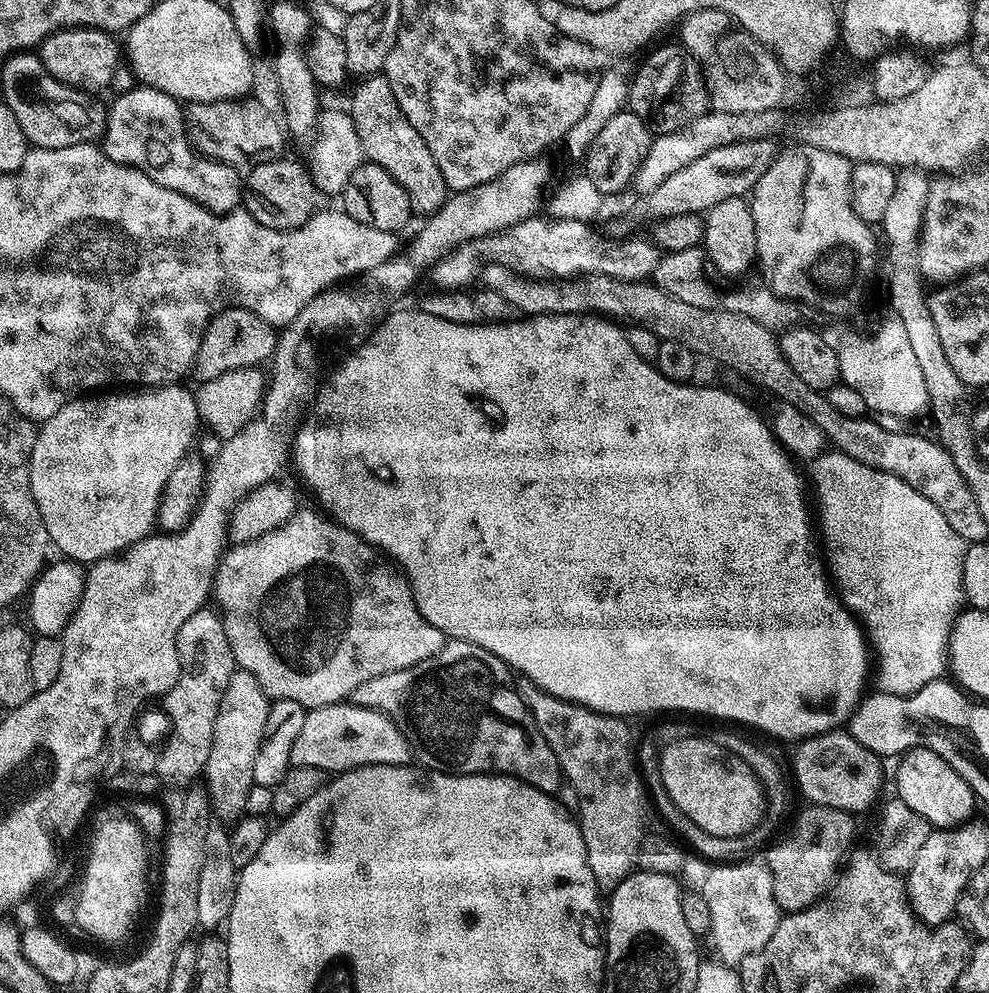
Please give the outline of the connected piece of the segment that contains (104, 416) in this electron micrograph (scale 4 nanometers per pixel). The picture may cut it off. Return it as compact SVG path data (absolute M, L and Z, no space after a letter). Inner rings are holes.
M183 383L144 386L139 390L104 390L99 394L81 394L76 399L66 402L58 414L39 425L34 450L30 454L30 490L34 494L34 502L38 502L38 514L42 514L42 522L46 526L51 547L60 551L61 557L76 561L81 566L91 566L104 556L115 556L123 553L131 544L143 540L153 531L157 523L157 507L162 490L179 460L190 452L197 439L198 417L194 407L194 396L184 389Z

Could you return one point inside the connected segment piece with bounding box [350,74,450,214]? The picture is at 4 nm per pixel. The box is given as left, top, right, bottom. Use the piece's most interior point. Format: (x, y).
(388, 140)

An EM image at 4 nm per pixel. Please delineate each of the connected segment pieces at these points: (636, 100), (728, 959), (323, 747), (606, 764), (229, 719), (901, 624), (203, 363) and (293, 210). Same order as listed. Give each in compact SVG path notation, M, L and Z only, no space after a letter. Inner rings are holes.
M679 43L655 48L647 53L649 56L635 69L628 95L628 108L635 116L642 118L649 129L657 133L676 132L709 111L710 88L706 83L705 69L700 69L703 68L701 61Z
M763 863L722 864L709 867L702 891L710 906L710 930L706 937L716 951L715 959L727 966L739 966L746 957L770 942L782 915L774 898L772 875Z
M351 702L327 704L321 708L309 708L306 714L306 723L298 733L294 742L294 750L290 750L292 766L318 766L326 774L349 772L362 766L371 764L408 764L410 753L408 743L398 726L386 714L375 712L372 708L363 708Z
M521 679L518 684L520 696L528 704L532 716L538 722L538 730L542 730L542 738L554 750L560 763L563 779L572 783L572 792L576 795L576 804L580 807L578 823L580 833L586 842L586 858L590 862L590 870L594 870L596 887L601 890L617 888L631 872L637 871L640 859L640 843L644 841L644 807L649 807L650 797L638 767L638 752L632 748L632 732L625 721L618 716L606 716L593 708L584 708L580 704L572 704L549 692L543 692L536 684Z
M239 670L230 678L226 694L222 694L222 706L214 722L214 742L203 774L217 821L235 822L245 815L246 794L250 794L253 785L254 754L258 754L262 742L269 703L267 694L258 686L258 678Z
M816 462L812 468L812 492L816 495L816 508L814 504L814 516L820 519L820 532L818 528L818 540L824 543L822 556L826 561L826 572L834 585L834 591L841 604L856 618L862 625L863 635L870 645L871 655L876 655L876 670L874 666L875 687L882 692L898 694L899 696L912 696L922 686L930 682L941 679L945 675L948 658L948 640L952 636L952 625L956 623L956 617L962 611L965 603L964 591L962 590L962 558L966 554L969 541L962 539L958 534L954 534L950 522L946 522L946 514L930 502L930 498L922 498L914 486L906 486L902 478L894 478L894 474L886 474L882 470L874 470L870 466L853 464L851 462L840 462L844 464L822 464Z
M227 308L226 311L212 317L208 327L200 337L198 354L194 365L194 376L203 382L210 378L218 378L218 374L226 374L239 368L254 368L271 361L276 351L278 332L273 325L268 324L258 314L245 308Z
M287 158L267 160L247 173L242 204L254 219L262 222L262 226L270 226L274 230L290 230L302 226L318 210L315 184L309 169L301 161L300 164Z

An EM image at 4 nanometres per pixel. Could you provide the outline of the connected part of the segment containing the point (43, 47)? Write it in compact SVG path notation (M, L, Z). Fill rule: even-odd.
M64 28L61 32L55 32L45 38L38 45L40 61L46 66L49 76L53 76L58 82L69 84L71 88L79 88L82 92L89 94L100 94L107 89L114 78L116 68L122 64L122 52L116 49L116 44L109 33L97 28Z

